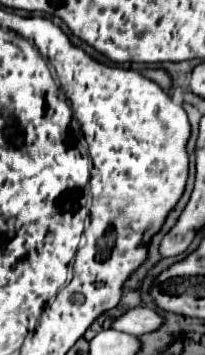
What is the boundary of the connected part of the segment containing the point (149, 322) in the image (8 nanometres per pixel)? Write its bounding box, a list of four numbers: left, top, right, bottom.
[113,306,165,336]

